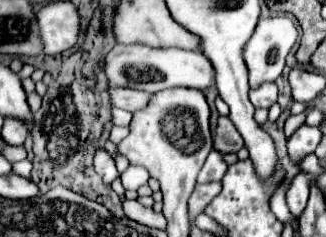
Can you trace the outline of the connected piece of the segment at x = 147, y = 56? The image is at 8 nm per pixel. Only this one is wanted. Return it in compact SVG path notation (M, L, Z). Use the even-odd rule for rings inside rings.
M117 45L105 55L103 67L107 81L113 87L129 87L137 91L157 93L169 87L193 87L207 89L213 85L213 65L203 53L185 49L153 49L153 47L125 47Z

